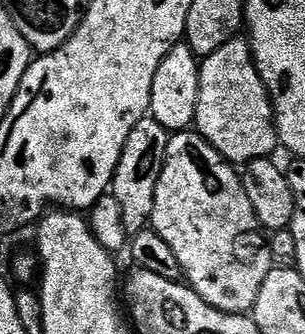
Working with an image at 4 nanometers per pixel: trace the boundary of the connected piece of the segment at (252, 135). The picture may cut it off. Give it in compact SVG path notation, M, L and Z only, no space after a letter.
M244 36L230 39L217 51L207 55L200 72L200 115L196 118L197 124L195 123L201 131L208 132L212 122L221 122L234 137L240 138L242 145L248 146L248 158L252 160L271 156L282 142L278 129L278 110L277 107L272 107L268 86L259 69L261 67L254 47Z

